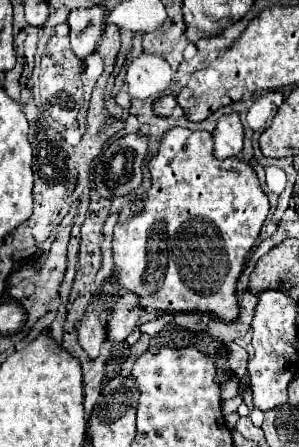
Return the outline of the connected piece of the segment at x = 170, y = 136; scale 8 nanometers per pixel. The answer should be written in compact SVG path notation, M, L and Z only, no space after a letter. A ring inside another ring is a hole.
M174 127L164 133L158 155L150 159L150 177L152 187L146 193L142 213L126 223L116 223L114 227L114 269L118 271L122 289L134 291L144 309L200 311L212 313L224 321L236 319L236 279L270 209L268 197L260 189L256 171L240 159L216 159L212 133Z

